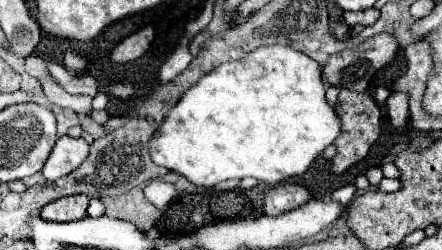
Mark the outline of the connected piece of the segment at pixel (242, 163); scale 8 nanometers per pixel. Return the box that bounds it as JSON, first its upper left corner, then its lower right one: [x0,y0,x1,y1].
[149,45,341,187]

